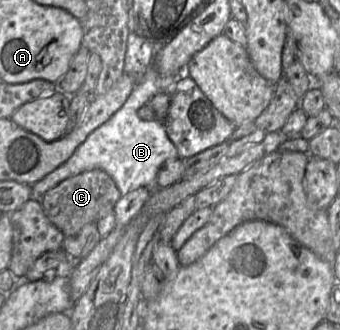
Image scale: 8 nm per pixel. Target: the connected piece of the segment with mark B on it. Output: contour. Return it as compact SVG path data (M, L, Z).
M151 65L124 105L108 121L90 133L67 161L32 185L32 198L40 200L49 189L63 180L92 169L106 171L122 196L140 187L155 189L155 180L161 165L166 160L177 159L179 156L166 135L163 123L140 119L138 110L156 94L168 92L177 78L162 76Z

